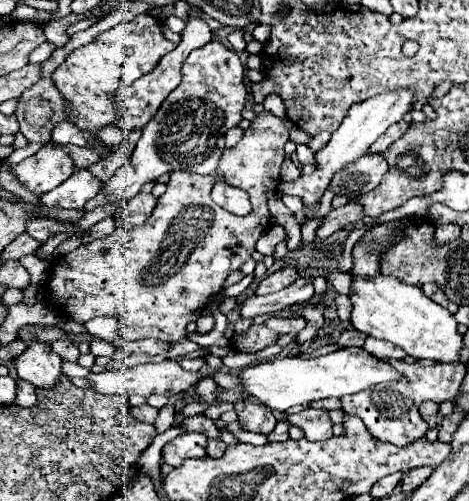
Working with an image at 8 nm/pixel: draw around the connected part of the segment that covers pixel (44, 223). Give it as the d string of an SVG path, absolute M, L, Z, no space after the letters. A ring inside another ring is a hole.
M28 219L28 223L26 223L26 233L30 233L40 243L48 241L48 237L52 237L56 233L72 235L74 231L76 231L74 225L60 225L60 223L52 221L52 219Z

